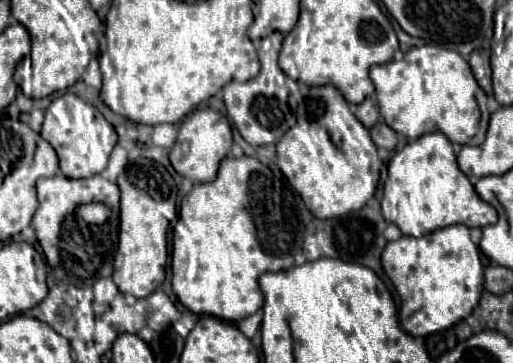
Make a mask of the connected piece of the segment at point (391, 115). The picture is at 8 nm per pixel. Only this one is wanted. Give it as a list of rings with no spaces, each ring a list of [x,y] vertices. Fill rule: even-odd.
[[[434,43],[412,47],[400,61],[388,61],[384,65],[370,67],[370,79],[376,85],[380,115],[396,133],[406,137],[420,137],[424,133],[440,131],[452,143],[464,145],[468,139],[468,145],[483,143],[490,114],[481,116],[474,95],[479,86],[468,61],[460,53]]]

